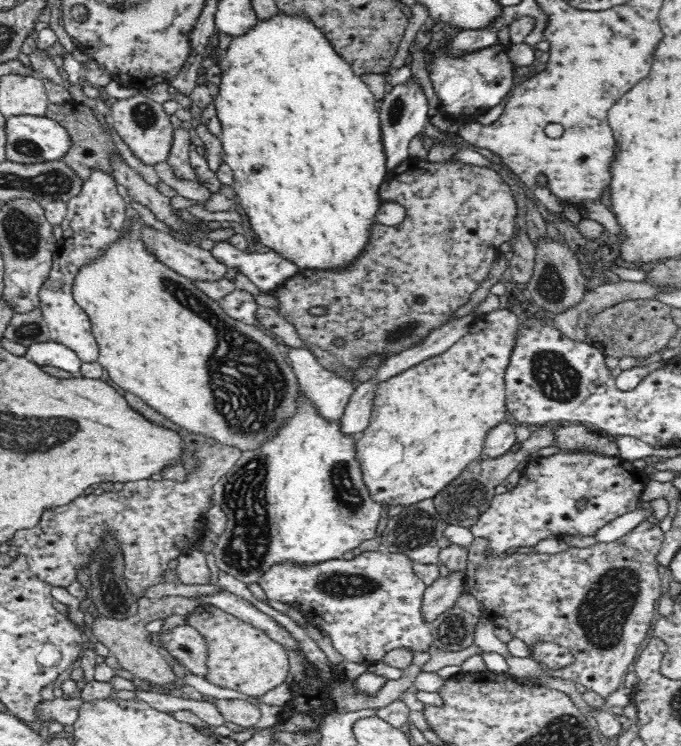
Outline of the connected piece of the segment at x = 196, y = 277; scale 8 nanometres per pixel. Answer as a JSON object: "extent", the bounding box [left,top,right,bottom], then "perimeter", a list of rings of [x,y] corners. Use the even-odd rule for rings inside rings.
{"extent":[142,228,229,282],"perimeter":[[[144,228],[142,230],[142,237],[148,245],[148,249],[154,251],[154,255],[158,257],[160,262],[163,262],[166,266],[172,268],[178,274],[185,276],[188,280],[194,282],[218,282],[222,278],[226,278],[226,271],[229,270],[229,266],[222,264],[216,260],[212,251],[200,249],[196,244],[185,243],[174,239],[167,233],[157,231],[150,228]]]}

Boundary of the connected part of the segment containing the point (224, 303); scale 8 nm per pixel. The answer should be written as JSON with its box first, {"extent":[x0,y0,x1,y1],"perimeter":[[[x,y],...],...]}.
{"extent":[219,290,263,328],"perimeter":[[[233,290],[219,300],[219,305],[230,318],[256,328],[263,326],[258,319],[256,297],[246,290]]]}

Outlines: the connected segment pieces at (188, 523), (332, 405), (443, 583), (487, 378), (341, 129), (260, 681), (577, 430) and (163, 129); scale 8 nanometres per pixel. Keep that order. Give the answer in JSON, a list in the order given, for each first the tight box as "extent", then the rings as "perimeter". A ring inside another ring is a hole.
[{"extent":[8,438,240,599],"perimeter":[[[214,438],[206,440],[206,446],[202,450],[196,450],[196,457],[200,460],[200,466],[188,474],[185,483],[178,483],[164,479],[154,481],[152,479],[124,483],[122,490],[104,492],[100,495],[94,493],[74,498],[68,505],[48,509],[40,517],[36,526],[27,529],[16,530],[8,543],[8,555],[12,559],[23,555],[26,558],[28,569],[40,580],[48,582],[52,587],[67,588],[77,576],[79,568],[86,568],[90,554],[100,552],[102,544],[100,538],[109,531],[115,533],[117,542],[121,544],[125,555],[127,586],[143,599],[143,589],[163,582],[161,577],[171,560],[178,559],[181,555],[191,550],[203,537],[203,529],[206,526],[204,515],[200,512],[208,506],[209,498],[213,496],[213,486],[232,468],[232,465],[240,458],[238,446],[220,446]]]},{"extent":[289,348,359,419],"perimeter":[[[293,348],[289,357],[300,388],[318,411],[328,419],[340,419],[359,381],[326,369],[308,349]]]},{"extent":[422,570,466,623],"perimeter":[[[451,570],[449,574],[441,575],[425,589],[422,613],[426,622],[429,623],[440,613],[456,606],[458,599],[466,593],[465,578],[464,571]]]},{"extent":[358,309,520,505],"perimeter":[[[498,309],[490,314],[478,316],[477,319],[469,327],[467,333],[464,333],[455,343],[452,343],[444,352],[424,359],[422,362],[400,371],[398,374],[391,376],[388,380],[378,384],[378,390],[373,400],[371,410],[371,418],[369,425],[360,433],[358,440],[358,460],[362,464],[362,474],[364,481],[372,500],[378,501],[381,505],[403,504],[411,505],[425,498],[433,498],[440,490],[444,488],[451,480],[454,480],[462,470],[472,461],[476,461],[483,457],[483,446],[488,431],[500,424],[504,420],[506,414],[507,402],[505,393],[505,372],[508,368],[512,350],[516,346],[516,338],[518,338],[518,328],[520,328],[518,318],[507,309]]]},{"extent":[213,11,385,269],"perimeter":[[[276,11],[271,17],[256,19],[256,22],[242,34],[232,36],[224,58],[218,61],[222,76],[218,84],[218,93],[213,98],[216,118],[221,126],[219,137],[224,149],[225,163],[230,166],[234,174],[232,184],[246,216],[258,235],[259,241],[271,250],[278,251],[294,261],[300,269],[327,269],[341,267],[353,261],[364,248],[368,240],[369,228],[375,221],[376,211],[382,204],[379,200],[380,184],[385,180],[385,156],[381,141],[380,116],[378,101],[372,97],[368,86],[362,82],[360,76],[341,58],[324,31],[302,13],[286,13]]]},{"extent":[185,605,289,697],"perimeter":[[[199,605],[194,611],[190,611],[190,614],[186,616],[185,622],[198,629],[204,635],[206,643],[208,643],[207,666],[209,674],[206,679],[212,684],[222,688],[232,688],[232,690],[237,690],[242,692],[242,694],[246,694],[246,696],[252,697],[262,696],[268,690],[272,690],[275,686],[286,682],[289,674],[286,648],[272,639],[266,631],[244,622],[230,613],[203,605]]]},{"extent":[554,423,619,456],"perimeter":[[[583,423],[559,425],[554,445],[562,448],[596,451],[607,456],[618,456],[619,450],[608,438],[608,433]]]},{"extent":[110,93,175,164],"perimeter":[[[141,93],[128,98],[116,99],[110,106],[110,120],[134,155],[146,164],[164,162],[168,156],[175,127],[170,122],[170,115],[166,114],[163,104],[143,96]]]}]

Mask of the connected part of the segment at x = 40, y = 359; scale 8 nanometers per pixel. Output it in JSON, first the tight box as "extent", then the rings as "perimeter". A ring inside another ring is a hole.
{"extent":[27,342,81,375],"perimeter":[[[40,342],[28,347],[27,355],[37,365],[56,366],[66,372],[79,375],[81,372],[81,360],[71,348],[54,342]]]}

